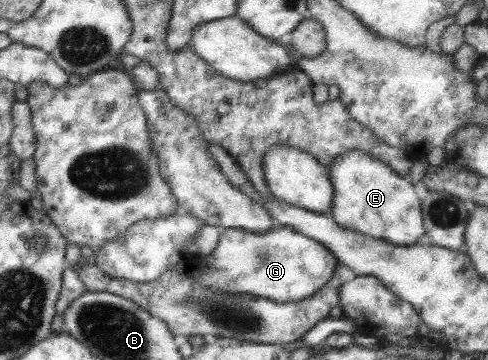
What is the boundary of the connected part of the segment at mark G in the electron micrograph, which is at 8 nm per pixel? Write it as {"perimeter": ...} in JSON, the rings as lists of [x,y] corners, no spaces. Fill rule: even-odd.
{"perimeter":[[[288,226],[272,227],[261,234],[240,228],[226,228],[219,235],[214,251],[205,259],[205,267],[197,271],[199,284],[204,287],[215,292],[248,294],[280,303],[297,302],[314,295],[332,279],[338,266],[337,259],[319,241]]]}

